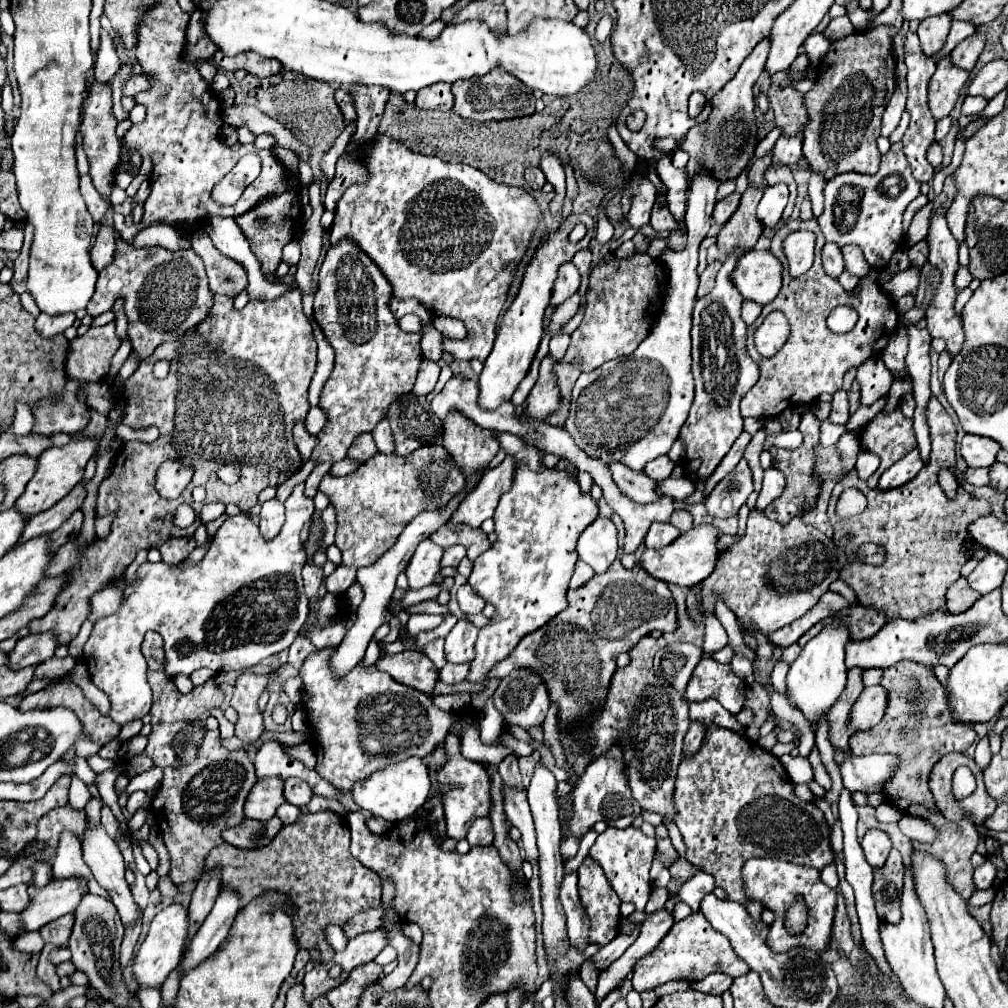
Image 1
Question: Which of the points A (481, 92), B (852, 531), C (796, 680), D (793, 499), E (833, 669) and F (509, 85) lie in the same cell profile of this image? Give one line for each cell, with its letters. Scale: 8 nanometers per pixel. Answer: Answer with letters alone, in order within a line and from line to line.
A F
B
C E
D

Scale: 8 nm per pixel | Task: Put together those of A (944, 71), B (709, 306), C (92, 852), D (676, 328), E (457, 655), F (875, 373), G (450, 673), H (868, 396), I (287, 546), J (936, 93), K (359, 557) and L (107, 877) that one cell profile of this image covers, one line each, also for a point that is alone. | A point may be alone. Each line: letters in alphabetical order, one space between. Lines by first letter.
A J
B
C L
D
E
F H
G
I
K

